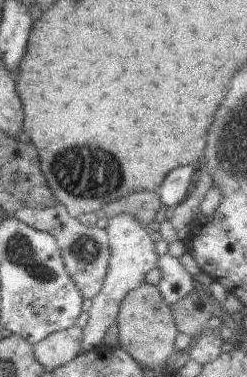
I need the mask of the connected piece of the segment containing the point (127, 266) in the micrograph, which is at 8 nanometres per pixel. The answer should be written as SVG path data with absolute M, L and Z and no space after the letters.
M120 213L108 219L106 227L108 244L111 250L109 269L106 280L99 293L92 299L92 306L88 311L86 326L82 329L82 344L80 353L87 353L90 349L103 347L105 332L116 322L121 300L137 286L145 283L145 275L158 267L159 255L155 249L155 242L151 238L151 230L142 221L130 213Z

